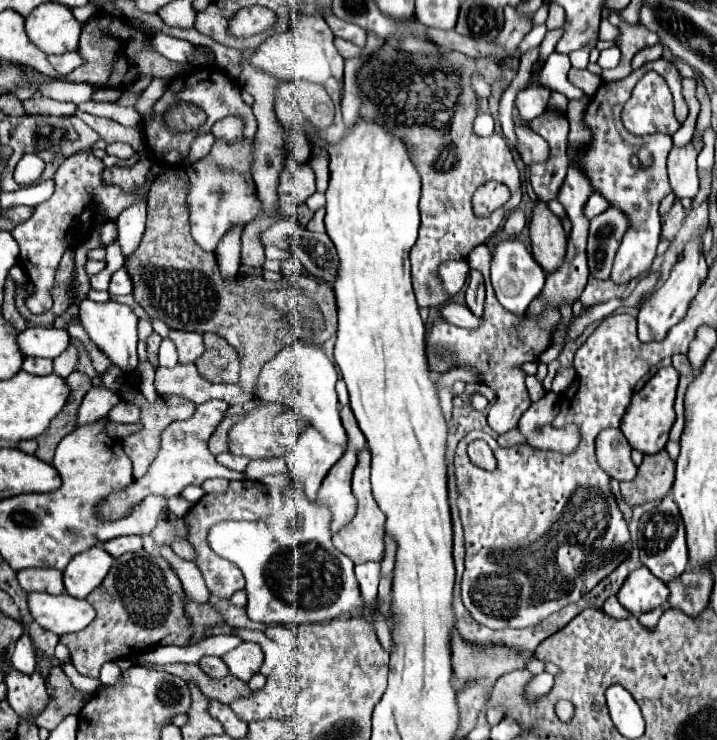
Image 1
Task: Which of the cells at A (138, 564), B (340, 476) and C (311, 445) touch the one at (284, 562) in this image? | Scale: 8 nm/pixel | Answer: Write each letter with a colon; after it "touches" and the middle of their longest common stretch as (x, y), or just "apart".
A: apart
B: touches (329, 516)
C: touches (302, 492)

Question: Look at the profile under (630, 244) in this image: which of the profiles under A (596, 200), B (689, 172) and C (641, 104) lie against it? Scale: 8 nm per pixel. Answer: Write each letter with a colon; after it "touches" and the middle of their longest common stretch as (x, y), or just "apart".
A: touches (604, 197)
B: touches (667, 171)
C: touches (630, 97)

